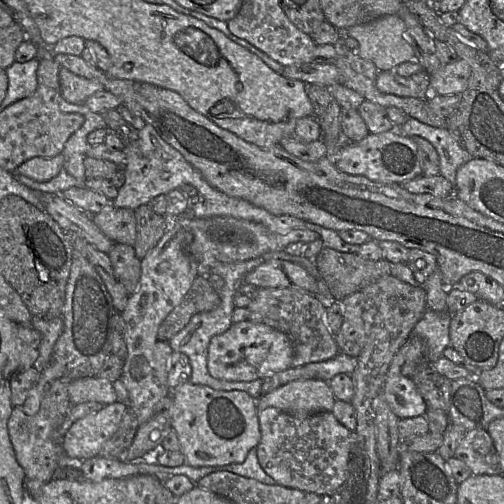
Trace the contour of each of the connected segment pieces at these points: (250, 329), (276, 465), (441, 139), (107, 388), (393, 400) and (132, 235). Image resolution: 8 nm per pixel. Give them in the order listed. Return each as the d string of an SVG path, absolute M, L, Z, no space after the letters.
M251 319L233 323L222 334L210 340L208 371L216 379L232 382L250 382L264 379L290 368L293 361L293 345L283 332Z
M275 407L258 410L261 439L257 457L262 469L276 484L337 498L347 478L348 459L355 432L342 425L331 411L299 418Z
M410 117L398 131L409 137L420 136L429 141L439 156L440 175L448 179L453 186L459 167L472 159L447 128L433 127Z
M97 376L74 380L68 386L68 394L71 405L86 402L108 405L118 401L113 384Z
M387 377L384 394L390 408L399 419L425 415L428 410L411 377Z
M113 206L90 216L101 232L112 242L131 246L135 244L137 225L133 210Z

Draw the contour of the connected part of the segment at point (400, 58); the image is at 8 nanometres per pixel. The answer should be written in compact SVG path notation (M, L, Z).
M398 14L349 27L346 34L358 41L359 56L372 62L379 71L394 71L399 64L414 60L405 22Z

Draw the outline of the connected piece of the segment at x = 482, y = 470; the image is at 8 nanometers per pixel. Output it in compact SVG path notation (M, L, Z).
M487 430L467 431L454 457L462 460L473 475L503 474L498 452Z

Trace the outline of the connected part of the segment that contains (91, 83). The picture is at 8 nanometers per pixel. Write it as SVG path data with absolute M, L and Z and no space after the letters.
M64 67L59 70L59 82L62 97L72 104L84 104L96 92L105 90L99 81L78 76Z

